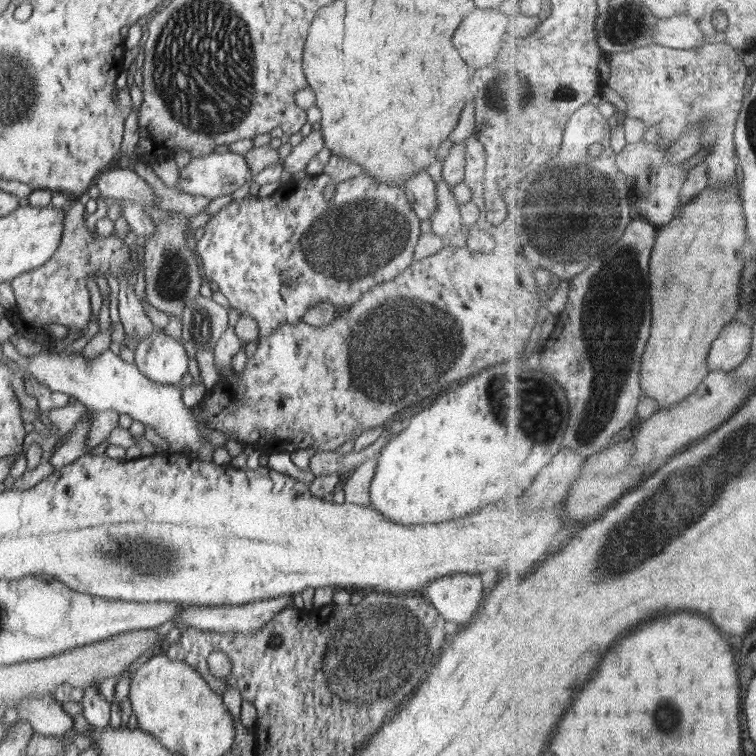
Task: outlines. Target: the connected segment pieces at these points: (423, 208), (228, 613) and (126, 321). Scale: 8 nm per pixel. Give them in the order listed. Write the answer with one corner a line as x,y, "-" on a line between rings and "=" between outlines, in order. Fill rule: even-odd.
426,170
419,172
406,178
403,188
419,220
431,219
440,201
432,176
=
282,595
243,605
220,605
219,607
184,606
182,611
174,617
174,621
172,622
183,627
200,629
201,631
215,630
221,634
228,632
238,634
242,634
242,632
254,633
260,631
272,617
276,616
276,614
280,613
284,608
292,606
293,600
294,595
=
121,272
120,279
118,279
118,310
121,323
125,330
125,334
135,334
133,338
137,342
145,340
154,332
152,322
144,312
141,300
134,295
134,290
128,284
126,272

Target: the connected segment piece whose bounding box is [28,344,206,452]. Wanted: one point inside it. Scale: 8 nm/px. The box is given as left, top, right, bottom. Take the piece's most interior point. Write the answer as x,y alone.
107,382

